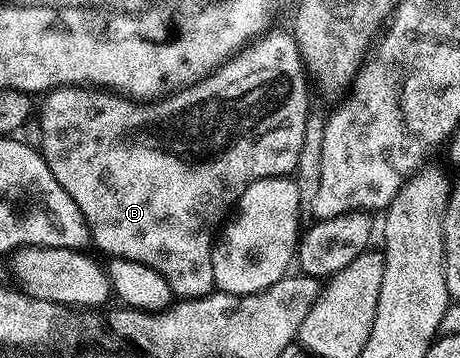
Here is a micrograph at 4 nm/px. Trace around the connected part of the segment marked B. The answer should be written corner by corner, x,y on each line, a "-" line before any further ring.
271,32
241,50
230,61
224,62
214,74
208,78
166,97
158,104
134,104
121,96
110,96
105,92
84,92
79,88
60,87
48,90
42,95
37,106
37,120
41,124
43,145
41,153
49,172
73,196
77,208
87,222
91,232
91,242
99,245
111,258
128,258
141,264
149,264
161,276
165,276
165,284
169,284
172,295
176,299
204,298
216,289
213,280
213,256
211,248
215,244
217,231
224,225
225,219
232,213
239,197
253,184
262,178
279,178
292,173
301,156
301,139
305,136
305,120
309,109
307,102
308,71
303,64
303,57
294,37
290,33

